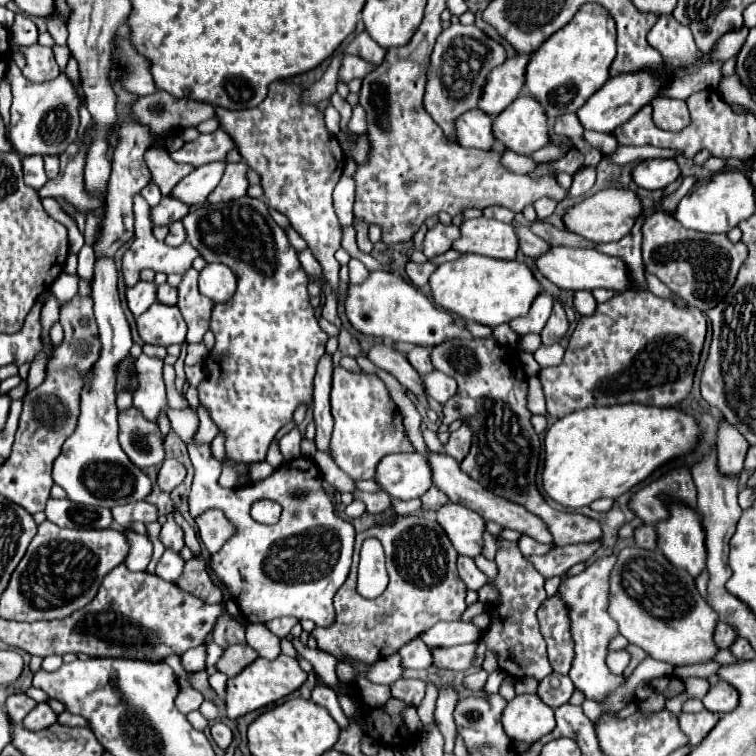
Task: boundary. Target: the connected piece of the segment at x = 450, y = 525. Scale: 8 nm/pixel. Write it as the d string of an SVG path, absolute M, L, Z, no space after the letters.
M445 503L437 511L437 521L445 529L449 541L455 545L455 551L459 555L481 555L485 531L485 521L481 515L463 505Z

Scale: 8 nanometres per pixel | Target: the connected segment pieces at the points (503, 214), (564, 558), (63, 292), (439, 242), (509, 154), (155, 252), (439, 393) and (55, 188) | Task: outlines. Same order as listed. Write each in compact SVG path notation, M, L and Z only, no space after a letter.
M491 205L491 207L483 209L483 215L487 219L497 219L497 221L503 221L503 223L511 223L513 217L515 217L515 213L511 209L505 209L501 205Z
M599 541L593 545L569 545L569 547L555 547L545 555L531 555L529 561L535 565L535 569L545 577L565 575L565 571L577 563L587 561L599 547Z
M63 271L59 275L59 279L51 285L51 291L59 299L59 303L63 303L63 301L67 301L67 297L75 297L75 293L79 291L79 277Z
M435 223L427 235L425 235L425 241L423 241L423 253L427 259L439 255L439 253L445 253L451 249L453 241L459 237L459 227L457 225L445 225L445 223Z
M505 151L503 157L501 157L501 165L511 171L511 173L529 173L533 171L535 163L525 157L525 155L519 155L519 153L513 153L513 151Z
M135 195L135 239L129 247L129 251L123 255L123 277L125 277L125 285L131 287L139 281L139 271L141 269L153 269L153 271L161 271L161 273L177 273L181 275L183 269L189 269L193 259L197 257L197 249L191 247L189 243L183 243L179 247L169 247L165 243L159 243L153 237L151 231L151 219L149 219L149 205L141 195Z
M433 369L431 373L425 373L421 379L423 379L423 387L427 391L427 397L437 399L439 403L447 403L447 399L451 399L457 391L455 379L437 369Z
M77 141L71 147L67 147L67 153L61 155L59 175L47 181L43 189L39 189L39 195L63 197L85 213L99 209L99 201L95 201L95 197L87 197L87 191L83 189L83 155L87 155L87 149L79 151Z

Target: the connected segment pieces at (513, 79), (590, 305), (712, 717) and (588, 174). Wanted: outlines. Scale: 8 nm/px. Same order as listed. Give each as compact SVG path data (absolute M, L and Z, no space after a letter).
M515 55L507 59L503 65L491 71L487 77L487 85L483 87L483 97L479 99L479 109L489 113L491 117L505 111L509 103L513 103L523 87L525 87L525 67L529 63L527 55Z
M575 291L573 295L573 305L575 305L575 311L579 315L591 315L595 313L595 297L591 295L591 291Z
M703 709L699 713L681 713L679 715L679 725L683 729L683 733L689 737L689 745L699 745L699 741L703 741L703 737L717 725L719 715Z
M585 167L579 175L575 175L573 179L573 185L567 193L567 199L575 199L575 197L581 197L585 195L595 183L595 167Z

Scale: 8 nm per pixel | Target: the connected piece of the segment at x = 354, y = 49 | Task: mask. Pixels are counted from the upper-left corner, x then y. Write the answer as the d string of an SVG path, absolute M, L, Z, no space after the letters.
M361 31L347 47L343 53L361 55L367 57L367 61L375 61L375 65L379 65L387 53L387 49L383 49L379 43L375 43L367 31Z

